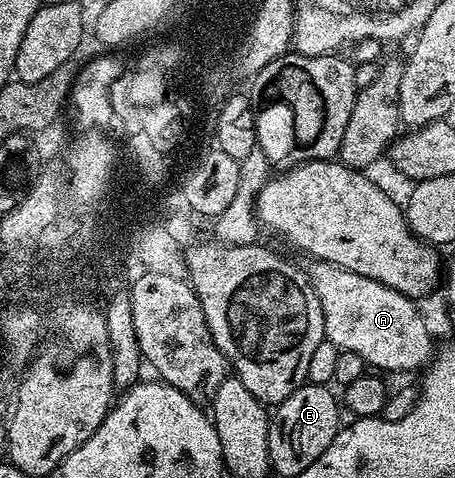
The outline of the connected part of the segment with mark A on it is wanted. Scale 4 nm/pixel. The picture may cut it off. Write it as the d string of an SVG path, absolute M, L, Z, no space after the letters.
M315 261L312 266L309 280L321 303L326 340L332 341L340 351L361 355L370 368L371 365L375 368L372 370L384 374L411 373L430 365L431 333L412 298L393 291L393 287L385 287L385 283L365 279L365 275L345 271L328 261Z

